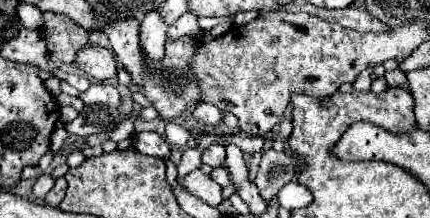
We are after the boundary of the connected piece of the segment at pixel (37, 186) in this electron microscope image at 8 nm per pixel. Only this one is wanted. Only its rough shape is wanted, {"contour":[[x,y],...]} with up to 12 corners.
{"contour":[[50,173],[34,183],[34,195],[44,197],[54,187]]}

